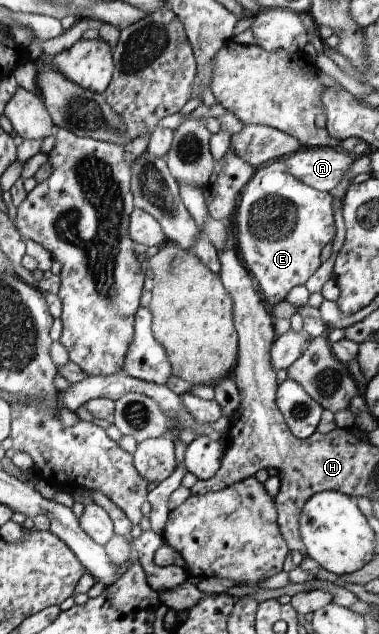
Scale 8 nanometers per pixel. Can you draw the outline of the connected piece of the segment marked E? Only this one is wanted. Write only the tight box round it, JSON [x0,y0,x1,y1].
[229,159,336,308]

